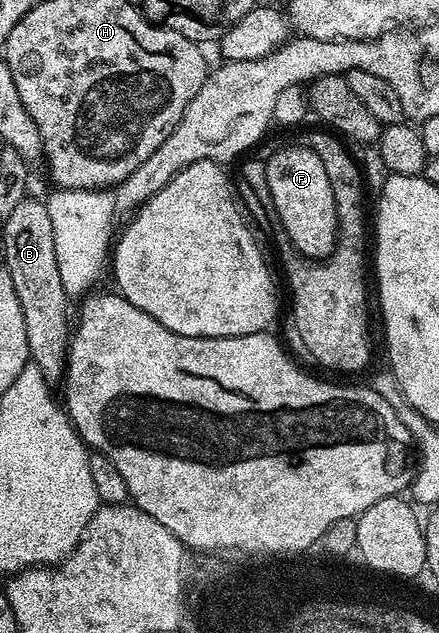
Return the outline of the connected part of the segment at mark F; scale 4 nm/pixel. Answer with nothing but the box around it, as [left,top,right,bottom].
[264,143,337,258]

